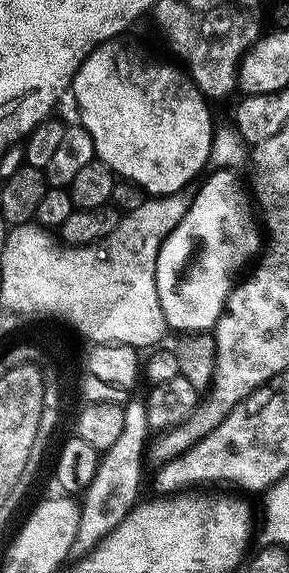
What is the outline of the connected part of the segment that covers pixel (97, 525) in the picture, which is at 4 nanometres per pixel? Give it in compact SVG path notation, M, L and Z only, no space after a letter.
M141 401L125 403L124 429L116 444L108 448L98 459L96 476L86 485L80 498L80 524L76 528L74 550L85 552L94 549L130 514L139 501L138 489L142 486L142 458L144 462L144 442L142 437L151 427L146 415L146 407Z

